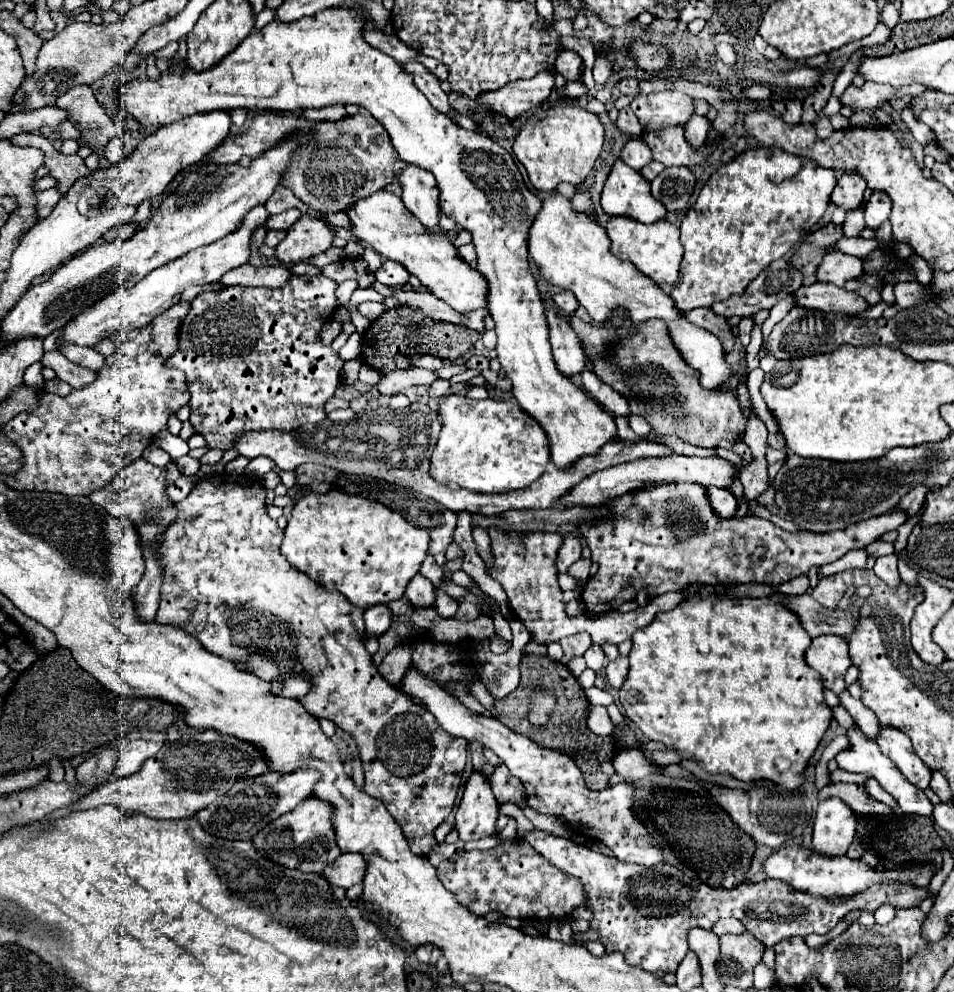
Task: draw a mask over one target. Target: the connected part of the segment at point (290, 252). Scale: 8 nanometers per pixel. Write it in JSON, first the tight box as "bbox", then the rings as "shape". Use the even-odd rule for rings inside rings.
{"bbox":[276,216,336,266],"shape":[[[302,216],[294,228],[288,230],[286,238],[276,246],[276,258],[288,266],[314,258],[332,246],[336,232],[332,226],[318,218]]]}

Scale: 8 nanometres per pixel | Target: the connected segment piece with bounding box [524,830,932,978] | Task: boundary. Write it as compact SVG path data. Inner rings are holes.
M534 830L524 836L526 842L530 842L550 864L566 872L568 876L574 876L582 882L586 900L588 900L588 910L592 912L590 928L598 930L600 942L606 946L606 952L622 952L632 964L640 964L646 972L652 972L654 976L664 976L666 972L676 972L678 964L688 952L687 934L690 928L700 926L710 930L720 918L734 916L746 924L746 930L756 936L764 946L774 946L784 938L792 936L802 936L806 938L808 934L828 934L838 920L842 920L846 914L852 910L862 910L862 912L876 912L882 904L890 904L892 908L916 908L920 906L922 900L932 898L928 886L910 886L910 884L874 884L864 892L858 892L854 896L832 896L830 900L824 896L810 896L808 892L796 890L788 886L782 880L764 880L764 882L742 882L732 890L724 888L712 888L694 878L694 874L682 872L678 868L672 868L668 864L658 864L658 866L638 866L638 864L626 864L620 862L618 858L604 856L602 852L594 852L586 846L578 846L572 840L566 838L556 838L552 834Z

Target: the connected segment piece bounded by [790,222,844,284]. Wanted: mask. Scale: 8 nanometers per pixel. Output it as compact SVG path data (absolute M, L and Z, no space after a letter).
M828 222L826 226L818 228L816 232L812 232L802 244L800 248L794 252L790 264L794 264L794 268L800 268L800 272L804 274L804 282L802 284L814 284L816 276L814 276L814 268L822 262L822 258L828 252L834 252L834 244L844 236L842 226L836 226L832 222Z

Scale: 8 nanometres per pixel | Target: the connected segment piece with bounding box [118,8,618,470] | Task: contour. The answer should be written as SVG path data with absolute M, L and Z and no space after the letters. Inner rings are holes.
M330 8L318 12L314 16L304 16L296 22L280 22L272 20L264 28L254 28L230 54L226 54L216 66L196 72L188 68L184 62L184 70L180 74L174 72L174 64L166 72L160 74L158 80L130 80L118 88L122 106L132 114L142 126L164 126L174 120L180 120L186 114L196 112L212 112L212 110L230 110L246 106L250 110L306 110L306 108L324 108L324 106L348 106L356 104L366 108L390 134L392 144L402 160L416 164L424 170L430 170L438 182L440 190L440 210L460 224L464 230L472 234L472 244L476 248L478 266L476 270L488 282L488 310L496 322L498 334L498 360L506 370L506 376L512 380L514 396L524 412L528 412L548 436L550 458L558 470L572 468L580 458L594 456L602 448L602 444L618 438L614 416L610 416L602 406L598 406L592 398L588 398L570 378L558 372L552 346L548 340L548 324L544 316L544 304L536 286L536 280L530 272L528 264L528 230L538 214L542 202L536 194L528 190L522 180L522 174L512 158L512 154L502 148L496 140L486 138L476 132L468 132L446 118L442 112L434 110L434 106L414 88L410 74L400 68L400 64L386 56L380 50L370 48L364 38L364 16L356 16L350 8Z

